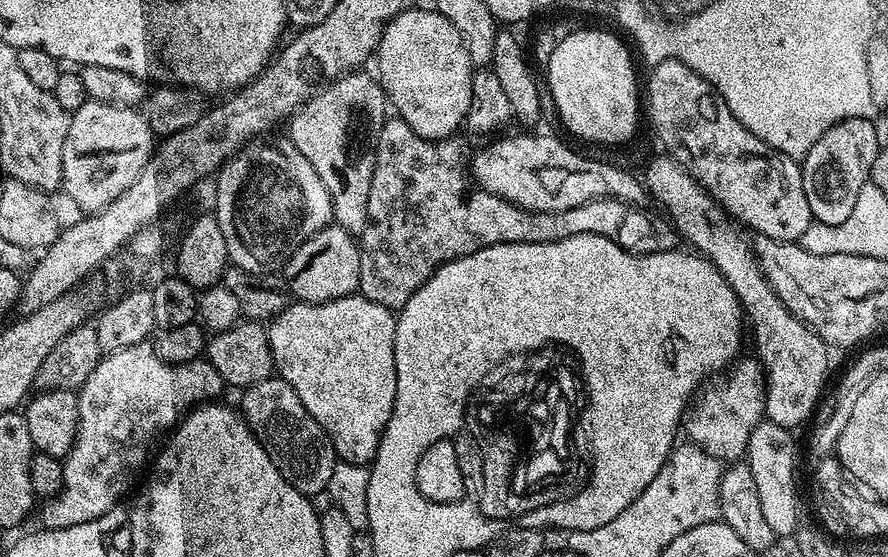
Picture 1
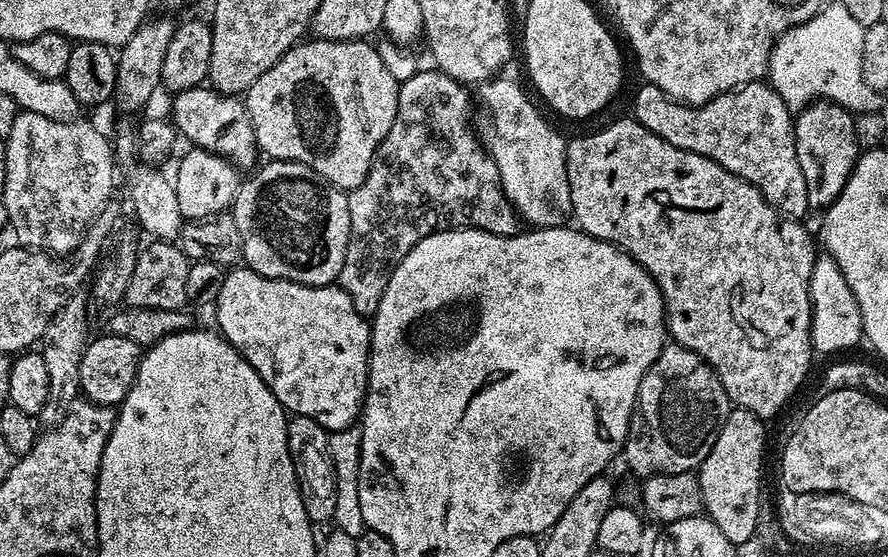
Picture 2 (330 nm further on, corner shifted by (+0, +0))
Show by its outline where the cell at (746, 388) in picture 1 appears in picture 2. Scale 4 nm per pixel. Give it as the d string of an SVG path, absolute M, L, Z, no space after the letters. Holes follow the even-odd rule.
M665 343L656 360L641 377L640 397L634 401L622 460L639 478L682 474L699 469L710 454L734 405L716 372L698 353L678 343Z

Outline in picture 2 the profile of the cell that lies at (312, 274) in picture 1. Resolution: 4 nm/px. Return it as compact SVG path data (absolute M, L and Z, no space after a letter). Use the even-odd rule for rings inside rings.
M273 159L264 163L268 164L261 163L260 172L253 171L253 176L241 183L230 209L232 217L238 222L238 234L242 234L243 263L266 278L289 280L311 288L329 287L339 277L350 238L347 195L321 180L314 169L305 164Z

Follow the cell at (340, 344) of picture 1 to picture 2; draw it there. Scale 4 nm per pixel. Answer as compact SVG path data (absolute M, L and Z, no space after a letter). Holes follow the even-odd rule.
M236 266L225 275L222 290L218 290L214 311L216 311L217 324L215 327L218 329L219 335L223 336L239 352L242 359L250 362L250 366L254 366L254 370L260 375L262 382L266 382L266 386L272 391L276 401L292 416L314 418L314 422L327 428L329 433L337 432L343 428L351 428L361 419L364 402L368 395L368 350L372 346L372 329L366 317L358 314L358 310L354 310L354 302L350 302L350 298L340 287L311 288L289 280L266 278L247 266Z

